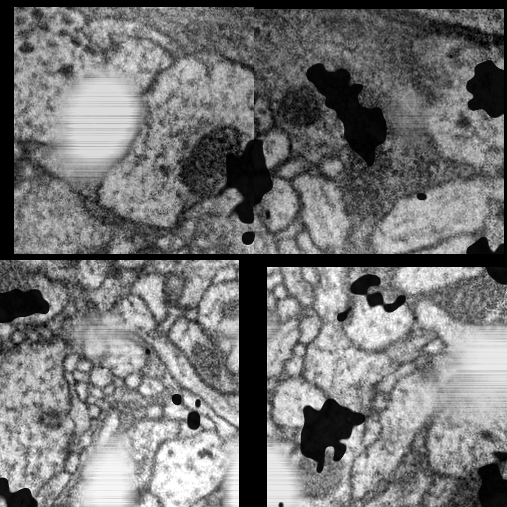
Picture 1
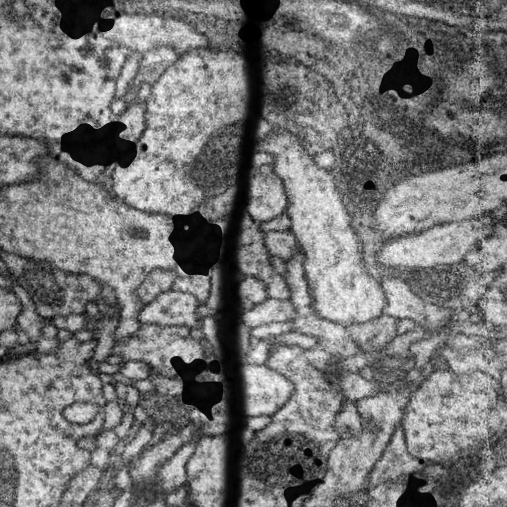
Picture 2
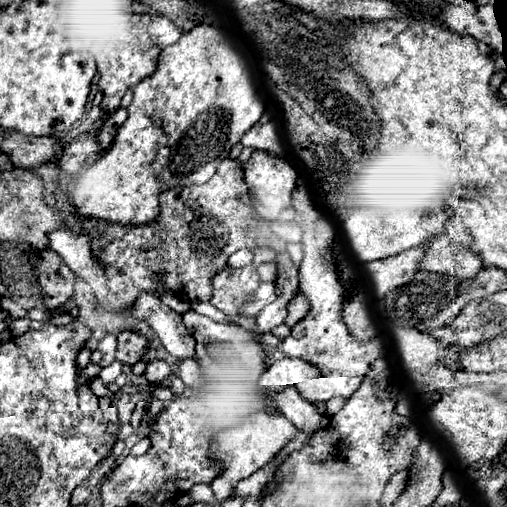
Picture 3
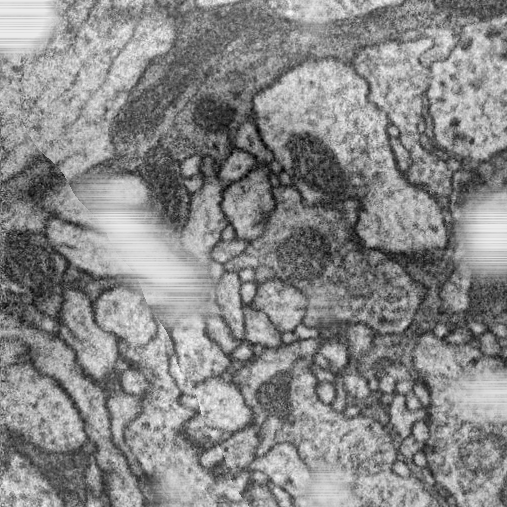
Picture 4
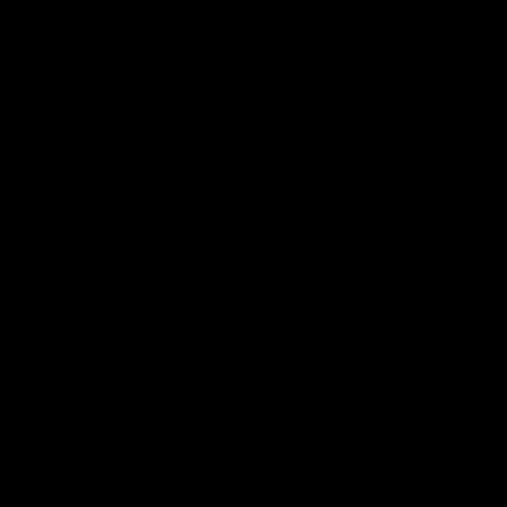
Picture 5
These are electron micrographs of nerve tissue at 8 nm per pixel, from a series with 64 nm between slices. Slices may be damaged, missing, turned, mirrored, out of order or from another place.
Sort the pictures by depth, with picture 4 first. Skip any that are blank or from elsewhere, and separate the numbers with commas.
4, 3, 1, 2

